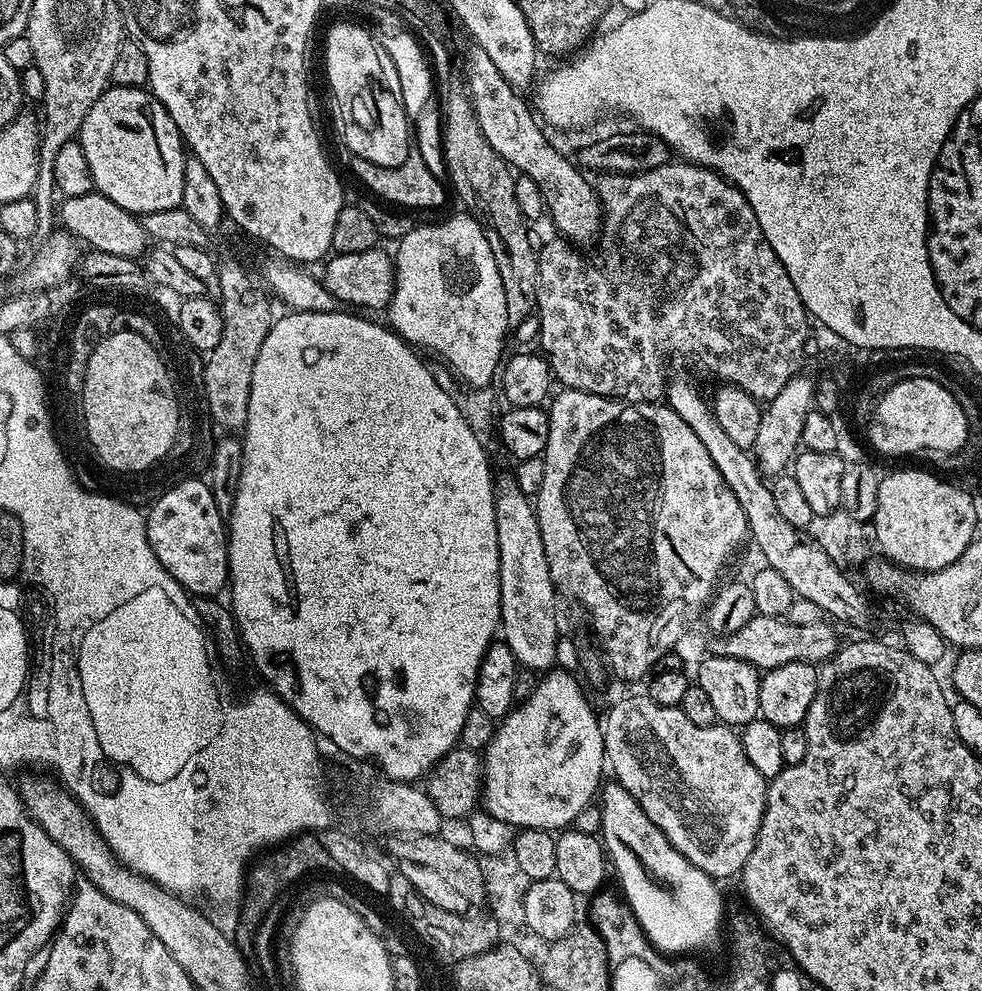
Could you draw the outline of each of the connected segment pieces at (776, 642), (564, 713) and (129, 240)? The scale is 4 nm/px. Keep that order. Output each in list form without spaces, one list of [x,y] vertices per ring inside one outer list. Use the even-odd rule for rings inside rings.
[[[755,615],[740,630],[728,636],[716,636],[710,648],[711,655],[738,658],[747,664],[753,664],[758,670],[767,670],[786,666],[786,662],[806,662],[819,665],[835,656],[837,629],[823,619],[814,622],[814,626],[794,626],[779,616]]]
[[[560,666],[553,667],[543,673],[542,678],[537,679],[536,689],[528,698],[513,707],[512,711],[499,721],[496,732],[492,735],[486,749],[486,763],[484,764],[484,782],[482,785],[482,808],[495,819],[500,819],[504,823],[511,824],[516,830],[521,828],[540,828],[544,832],[555,833],[557,830],[564,830],[578,818],[578,814],[584,807],[593,803],[594,797],[602,787],[602,781],[606,776],[606,757],[604,754],[604,729],[601,721],[596,720],[596,712],[592,709],[592,704],[588,701],[580,684],[568,672],[563,672]]]
[[[95,190],[86,195],[65,197],[58,206],[58,220],[65,231],[88,243],[93,251],[137,259],[148,248],[148,239],[139,217]]]

